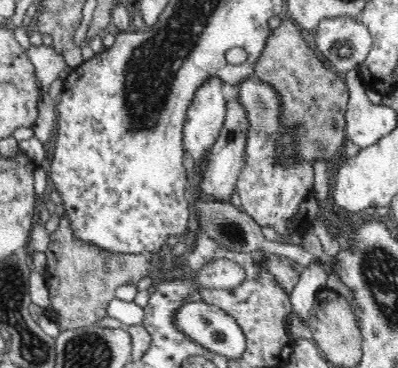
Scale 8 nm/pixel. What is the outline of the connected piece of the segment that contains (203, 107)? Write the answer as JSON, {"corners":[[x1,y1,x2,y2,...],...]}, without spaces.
{"corners":[[212,76,194,96,190,110,186,112,184,148,186,154,198,164,204,164,208,150,218,140,226,120,226,82]]}

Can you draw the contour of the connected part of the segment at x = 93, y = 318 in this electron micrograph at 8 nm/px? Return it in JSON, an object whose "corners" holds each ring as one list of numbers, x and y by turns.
{"corners":[[68,218,60,222,58,234,52,236,46,258,48,258,48,272,46,272,48,290,54,304,50,318,56,320,64,332,66,330,78,332,80,328,94,326,100,320,108,318,108,308,110,308,110,302,116,300,118,288,122,286,138,288,138,284,152,274,152,266,146,254,116,256,104,250,98,250,94,246,88,246,74,236,74,230]]}

